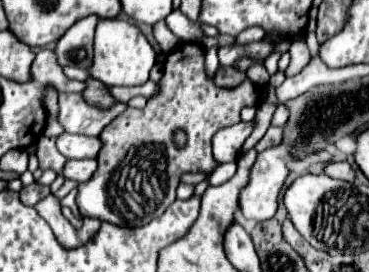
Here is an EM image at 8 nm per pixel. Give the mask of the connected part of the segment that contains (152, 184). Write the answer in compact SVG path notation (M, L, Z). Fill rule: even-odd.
M180 43L164 63L162 69L162 79L158 81L158 93L148 99L144 109L132 109L128 107L106 131L102 131L102 151L98 153L98 169L96 173L86 181L78 185L78 209L86 217L96 217L100 221L108 221L114 225L124 225L124 227L140 227L162 215L168 205L174 203L176 199L176 187L180 181L182 173L196 173L204 171L210 173L216 169L216 161L212 157L212 135L220 127L228 127L240 121L240 111L242 107L258 105L262 97L262 91L250 81L244 79L238 87L234 89L222 89L206 75L204 67L204 47L200 43ZM182 129L186 133L186 143L182 149L176 147L174 143L174 133Z

